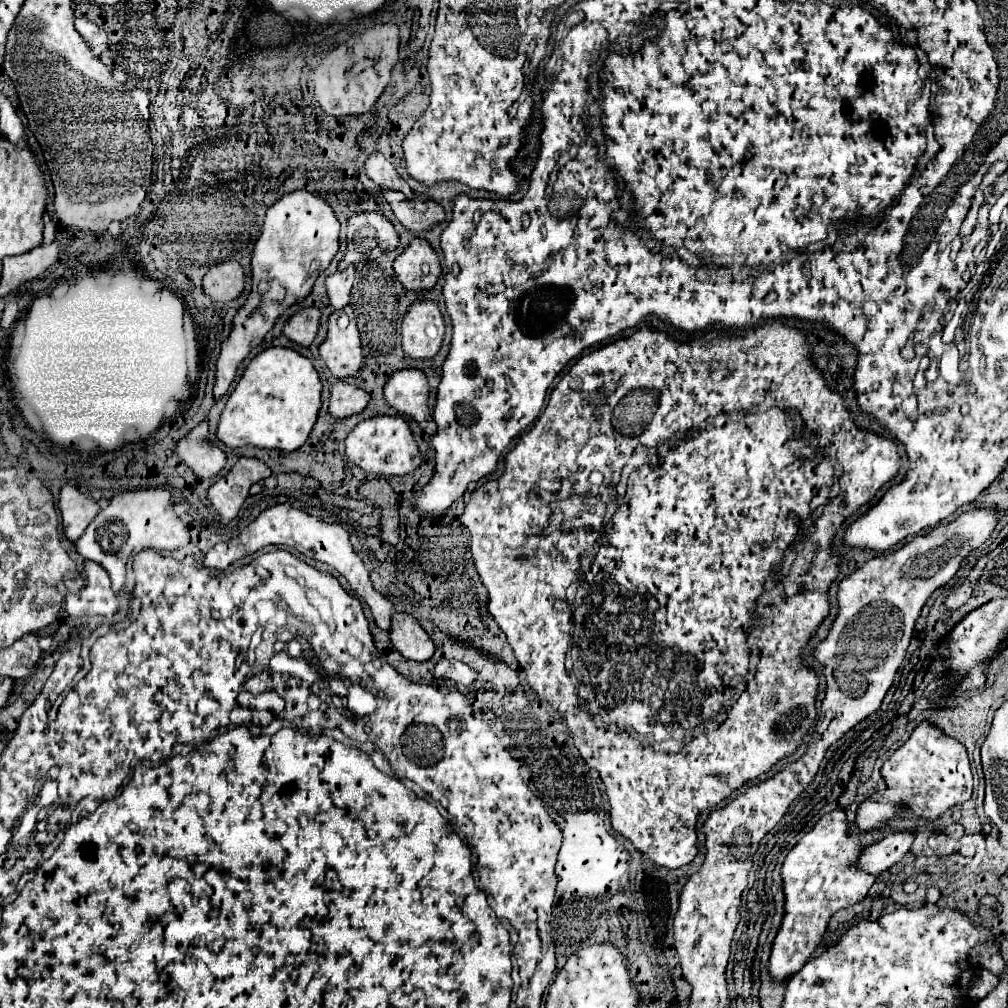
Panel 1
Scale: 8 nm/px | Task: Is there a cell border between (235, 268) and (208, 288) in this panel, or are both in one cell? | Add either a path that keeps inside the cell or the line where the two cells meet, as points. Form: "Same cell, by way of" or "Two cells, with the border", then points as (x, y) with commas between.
Same cell, by way of (225, 284)

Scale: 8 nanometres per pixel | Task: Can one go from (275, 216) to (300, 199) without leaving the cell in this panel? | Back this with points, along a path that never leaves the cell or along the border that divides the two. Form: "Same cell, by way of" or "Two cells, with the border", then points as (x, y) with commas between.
Same cell, by way of (277, 214)

